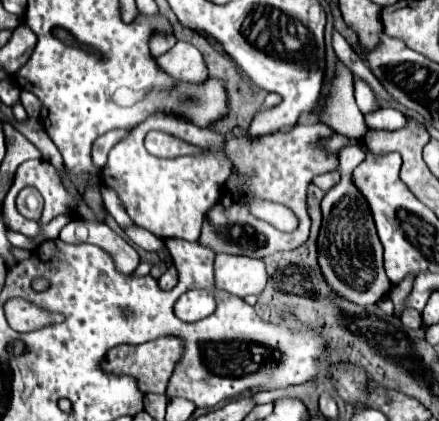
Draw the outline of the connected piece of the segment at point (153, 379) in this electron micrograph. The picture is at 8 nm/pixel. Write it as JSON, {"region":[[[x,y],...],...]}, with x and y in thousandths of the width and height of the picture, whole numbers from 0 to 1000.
{"region":[[[367,800],[317,819],[271,819],[246,834],[237,881],[255,881],[255,891],[301,891],[323,933],[374,933],[417,829],[419,815],[403,800]]]}

